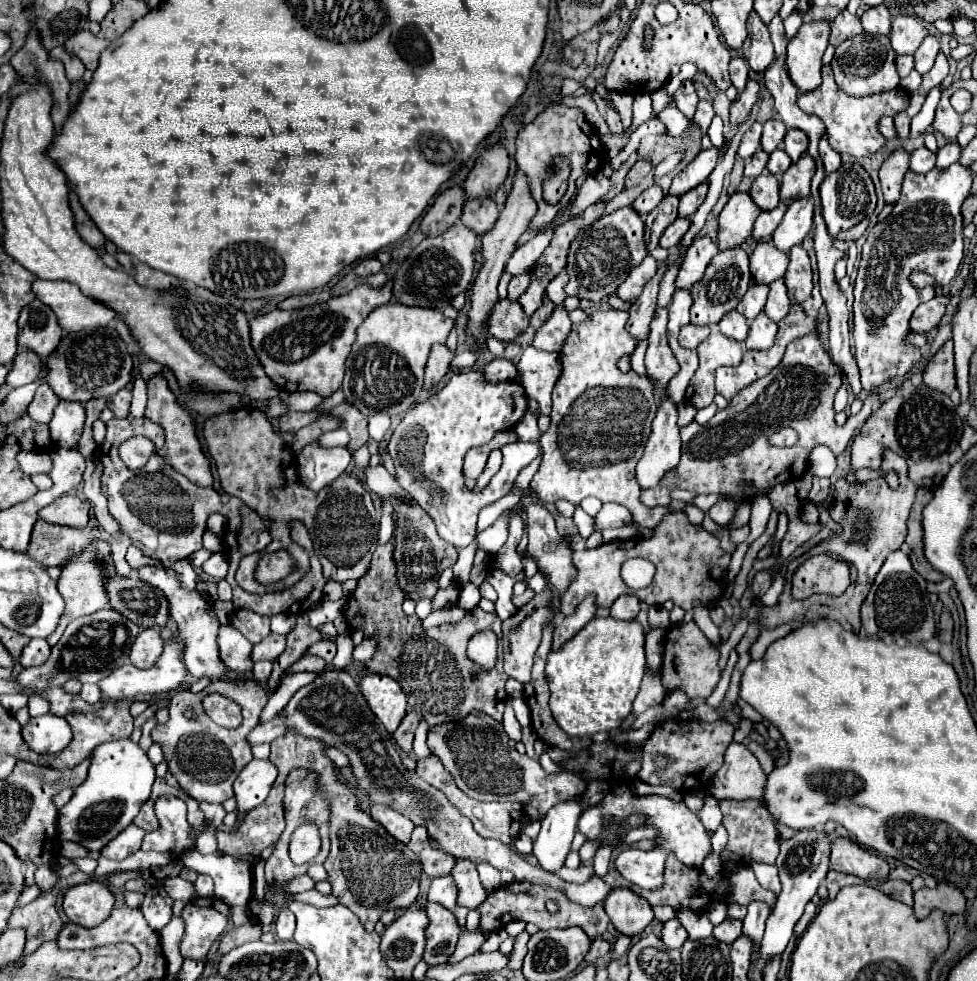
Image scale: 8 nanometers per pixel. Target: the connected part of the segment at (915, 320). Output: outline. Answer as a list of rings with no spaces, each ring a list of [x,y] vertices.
[[[938,293],[934,299],[922,303],[910,319],[914,333],[928,333],[930,329],[938,327],[948,303],[950,303],[950,295],[942,295],[942,293]]]

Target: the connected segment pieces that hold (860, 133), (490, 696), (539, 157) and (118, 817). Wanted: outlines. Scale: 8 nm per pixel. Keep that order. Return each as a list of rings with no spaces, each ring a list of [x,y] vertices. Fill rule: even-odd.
[[[830,65],[822,67],[822,85],[806,95],[798,97],[798,107],[810,115],[818,115],[826,129],[830,133],[834,133],[834,143],[830,143],[838,153],[844,155],[852,155],[852,157],[866,157],[866,155],[874,155],[876,151],[880,151],[886,145],[886,139],[882,137],[882,133],[878,131],[878,121],[882,117],[896,117],[900,111],[908,109],[910,105],[910,95],[904,89],[896,89],[896,91],[888,91],[882,95],[868,95],[864,99],[856,99],[846,95],[844,91],[840,91],[836,87],[834,75]]]
[[[392,541],[377,547],[372,555],[370,571],[358,581],[358,587],[344,611],[348,623],[354,629],[364,629],[366,637],[378,637],[378,651],[366,663],[366,669],[396,679],[408,695],[408,705],[420,713],[430,723],[430,727],[452,723],[452,719],[464,719],[472,711],[482,711],[496,721],[502,721],[504,705],[508,699],[504,691],[508,675],[504,675],[500,659],[492,671],[484,671],[478,675],[478,679],[472,679],[472,675],[476,675],[476,665],[464,651],[464,637],[470,637],[478,631],[492,629],[496,637],[502,635],[502,621],[498,615],[484,613],[480,607],[476,607],[458,623],[424,631],[416,615],[406,617],[402,611],[402,591],[396,585],[394,565]]]
[[[552,103],[544,113],[540,113],[532,121],[532,125],[526,125],[518,133],[518,139],[516,139],[516,165],[518,165],[518,171],[522,171],[526,175],[530,191],[532,191],[532,197],[538,203],[538,213],[532,217],[532,221],[528,225],[528,231],[544,231],[544,229],[548,229],[548,227],[554,225],[556,217],[576,197],[576,179],[580,175],[592,175],[592,173],[596,173],[600,169],[600,165],[604,165],[604,161],[606,161],[606,157],[602,157],[602,155],[604,155],[604,147],[600,143],[600,137],[590,127],[590,123],[586,121],[584,113],[580,109],[568,109],[568,107],[562,107],[558,103]],[[556,153],[570,157],[572,173],[570,173],[570,179],[568,179],[568,191],[566,191],[566,195],[562,197],[562,201],[556,207],[552,207],[552,205],[544,203],[544,199],[542,199],[542,181],[550,175],[548,173],[548,163],[552,161],[552,157]]]
[[[118,739],[94,747],[86,781],[74,789],[72,799],[58,811],[58,833],[90,851],[100,851],[132,823],[140,807],[148,801],[154,779],[154,763],[138,743]]]

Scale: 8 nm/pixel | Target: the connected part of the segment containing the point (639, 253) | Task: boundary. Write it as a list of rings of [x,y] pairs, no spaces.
[[[622,207],[612,215],[604,215],[590,227],[582,229],[568,249],[566,271],[570,275],[570,281],[566,285],[566,293],[578,299],[602,301],[626,281],[628,273],[636,265],[640,265],[644,257],[646,257],[646,241],[644,241],[642,217],[632,207]]]

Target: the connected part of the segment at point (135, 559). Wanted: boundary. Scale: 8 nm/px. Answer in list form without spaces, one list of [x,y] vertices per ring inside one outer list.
[[[130,547],[126,552],[126,561],[128,561],[128,565],[132,567],[132,571],[136,571],[136,569],[140,569],[140,567],[154,567],[154,565],[160,565],[160,567],[164,567],[160,561],[156,561],[156,559],[150,559],[150,557],[146,557],[146,555],[142,555],[140,553],[140,549],[138,547]]]

